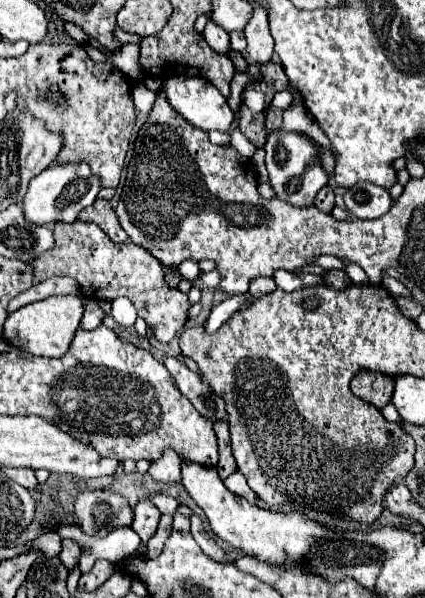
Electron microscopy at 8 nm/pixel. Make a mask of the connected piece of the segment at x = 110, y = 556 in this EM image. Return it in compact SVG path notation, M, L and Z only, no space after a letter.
M60 525L60 537L72 539L82 547L80 557L80 571L88 573L96 559L105 558L111 563L121 561L132 555L140 545L140 537L130 527L118 527L110 531L106 537L88 537L80 531L78 525Z

